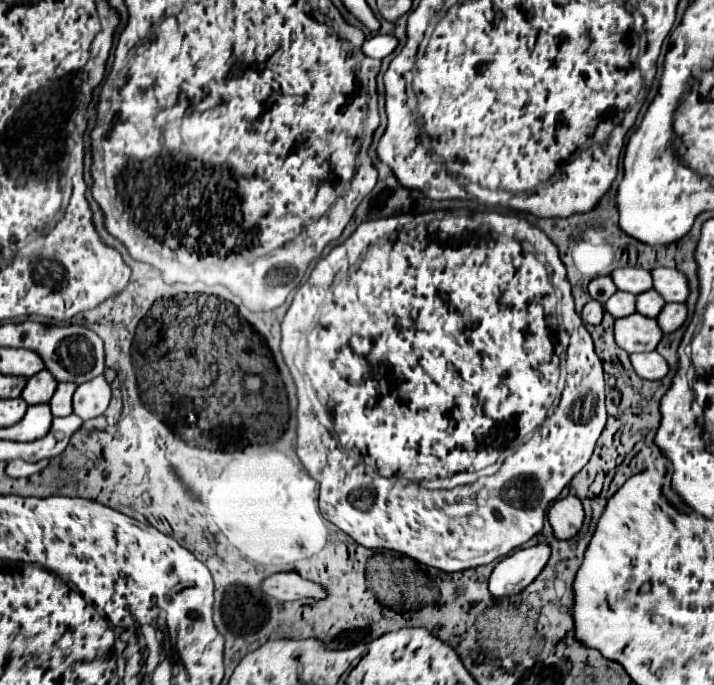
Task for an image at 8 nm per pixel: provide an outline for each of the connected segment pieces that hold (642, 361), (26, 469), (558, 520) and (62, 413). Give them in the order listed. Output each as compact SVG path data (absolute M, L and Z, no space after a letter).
M650 351L650 353L634 353L630 355L632 359L632 365L634 365L634 371L642 377L642 379L662 379L666 377L668 373L668 363L666 359L656 353L656 351Z
M14 459L14 461L8 463L6 473L10 477L30 477L30 475L42 471L46 465L48 465L48 459L42 459L38 463L28 463L28 461L22 461L22 459Z
M568 495L564 499L558 499L550 507L548 519L550 519L550 523L554 527L554 535L558 539L574 537L584 523L584 509L582 509L580 499L576 495Z
M58 383L58 389L50 401L50 409L54 417L66 417L72 413L72 395L78 385L74 383Z

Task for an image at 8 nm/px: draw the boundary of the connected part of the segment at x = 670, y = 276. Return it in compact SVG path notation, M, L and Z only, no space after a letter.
M660 267L652 271L654 277L654 289L668 301L668 303L684 303L690 295L688 277L678 269Z

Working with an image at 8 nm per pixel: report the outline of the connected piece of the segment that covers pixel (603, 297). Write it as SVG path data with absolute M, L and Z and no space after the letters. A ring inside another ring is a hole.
M606 275L606 277L596 277L596 279L592 279L588 291L590 291L590 297L592 297L592 299L596 299L596 301L600 301L600 303L606 303L606 301L618 291L618 287L614 285L612 277Z

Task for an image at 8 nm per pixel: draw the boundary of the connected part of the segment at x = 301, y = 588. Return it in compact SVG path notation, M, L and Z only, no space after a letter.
M278 573L262 583L262 591L278 601L296 599L326 599L328 591L312 581L302 579L298 573Z

